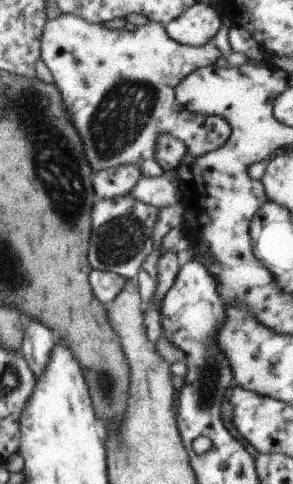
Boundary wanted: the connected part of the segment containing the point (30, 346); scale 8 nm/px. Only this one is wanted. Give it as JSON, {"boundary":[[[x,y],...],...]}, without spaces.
{"boundary":[[[24,317],[24,340],[22,340],[22,354],[28,363],[28,366],[35,374],[35,378],[40,378],[40,372],[44,372],[46,362],[48,362],[48,354],[54,346],[54,338],[50,334],[50,330],[40,324],[38,320]]]}

